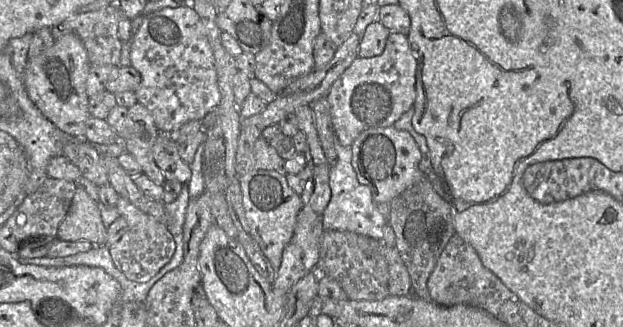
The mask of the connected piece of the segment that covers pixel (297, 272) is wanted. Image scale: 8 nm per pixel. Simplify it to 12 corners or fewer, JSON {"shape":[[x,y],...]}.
{"shape":[[302,206],[276,270],[288,293],[316,268],[322,218]]}

